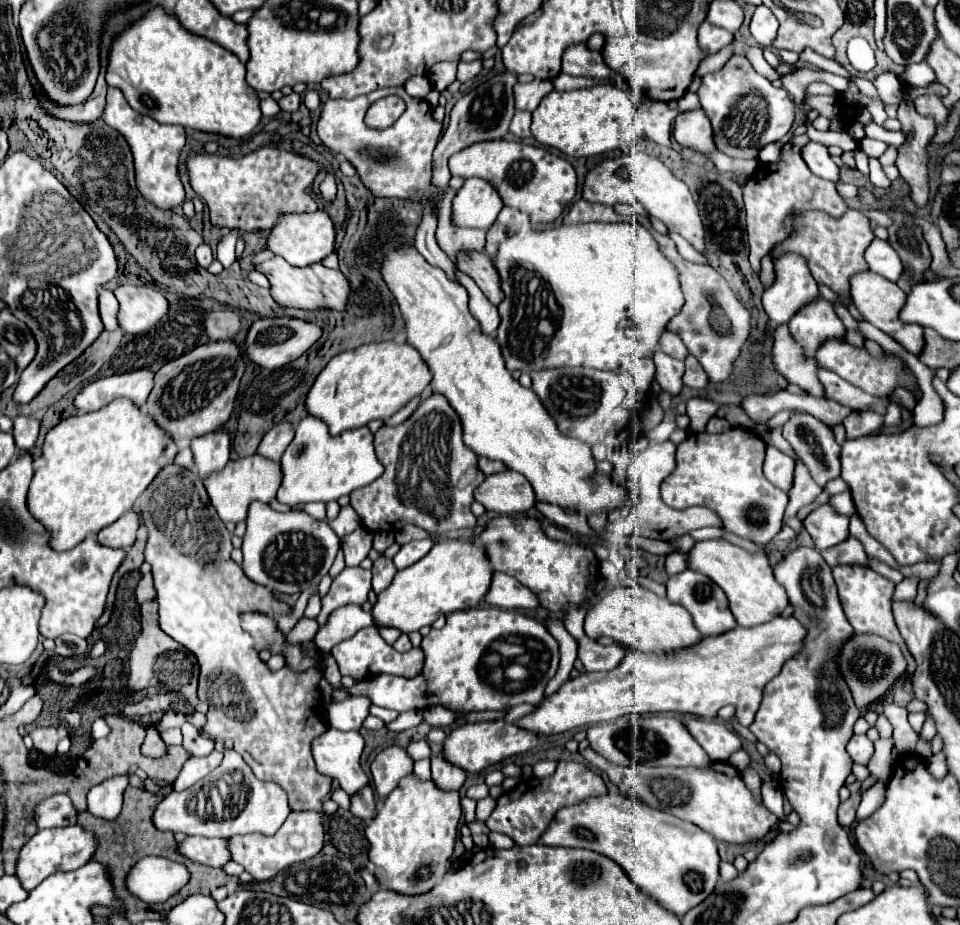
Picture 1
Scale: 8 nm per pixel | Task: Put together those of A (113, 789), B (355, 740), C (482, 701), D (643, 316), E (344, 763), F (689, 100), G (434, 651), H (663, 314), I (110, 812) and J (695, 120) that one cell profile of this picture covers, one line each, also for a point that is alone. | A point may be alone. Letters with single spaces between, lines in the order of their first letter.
A I
B E
C G
D H
F
J

